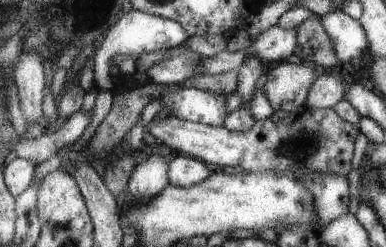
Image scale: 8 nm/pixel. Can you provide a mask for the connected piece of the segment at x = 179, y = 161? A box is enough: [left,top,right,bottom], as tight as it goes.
[168,156,210,188]

